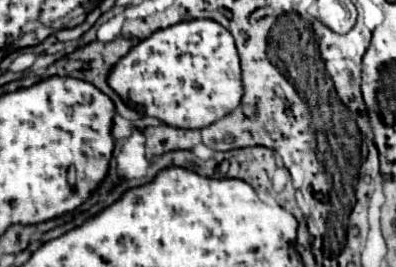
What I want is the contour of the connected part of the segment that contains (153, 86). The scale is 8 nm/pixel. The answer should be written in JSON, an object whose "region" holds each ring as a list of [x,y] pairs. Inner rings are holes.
{"region":[[[214,20],[182,22],[154,32],[114,64],[108,74],[108,86],[130,108],[174,128],[210,126],[230,114],[244,92],[234,38]]]}

